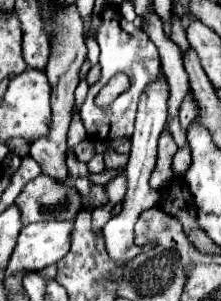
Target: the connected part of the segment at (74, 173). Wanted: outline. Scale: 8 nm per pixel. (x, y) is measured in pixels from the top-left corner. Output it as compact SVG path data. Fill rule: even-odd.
M67 149L67 159L65 159L65 163L67 163L67 169L69 169L69 179L77 181L79 177L89 177L87 163L79 161L71 149Z

